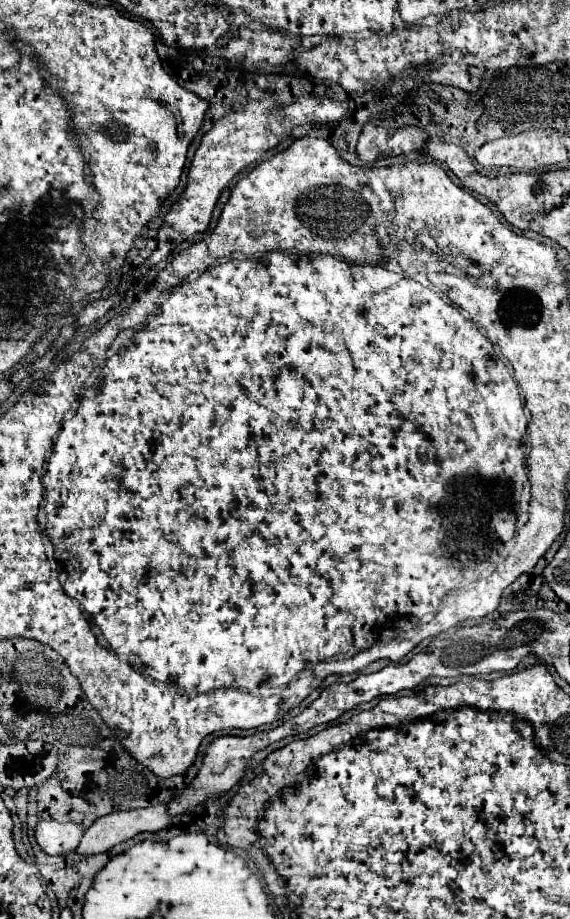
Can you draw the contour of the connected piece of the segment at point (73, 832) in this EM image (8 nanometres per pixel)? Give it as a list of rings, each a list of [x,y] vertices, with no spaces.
[[[40,821],[36,825],[36,841],[48,855],[68,855],[78,847],[84,831],[80,823]]]

